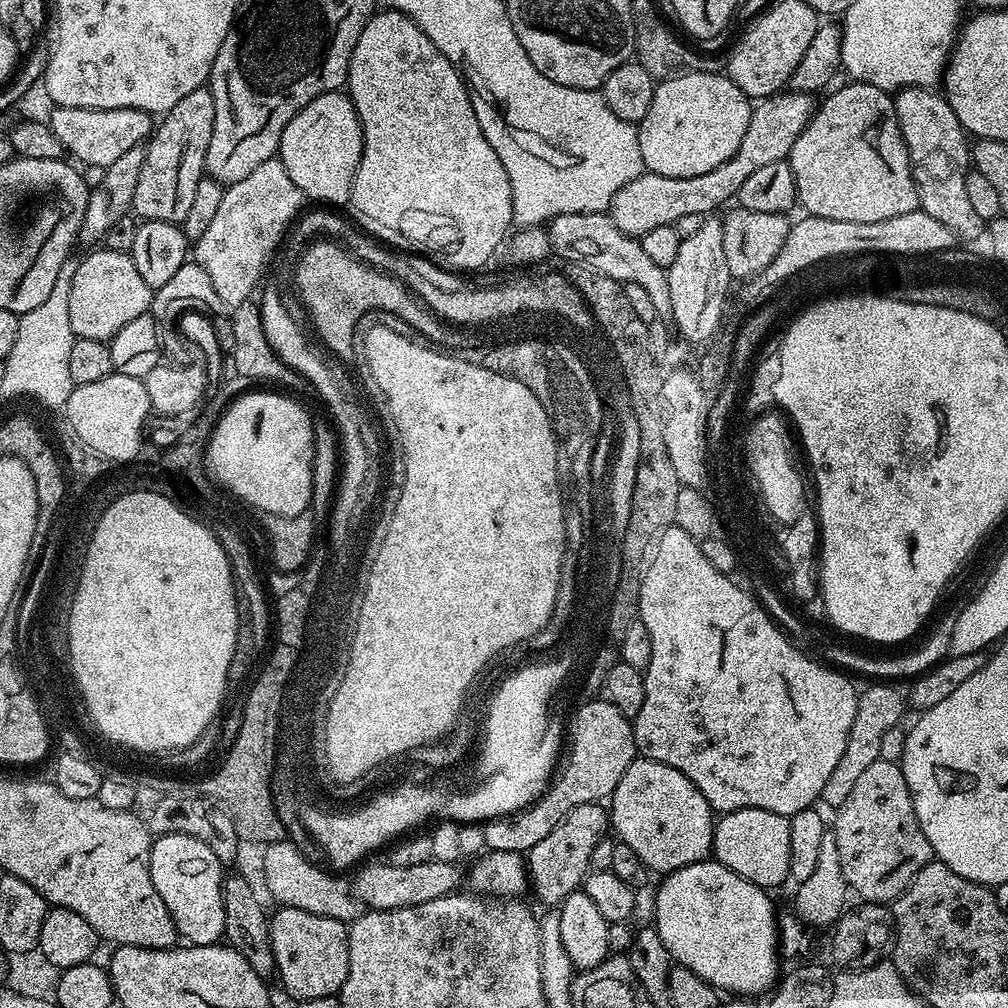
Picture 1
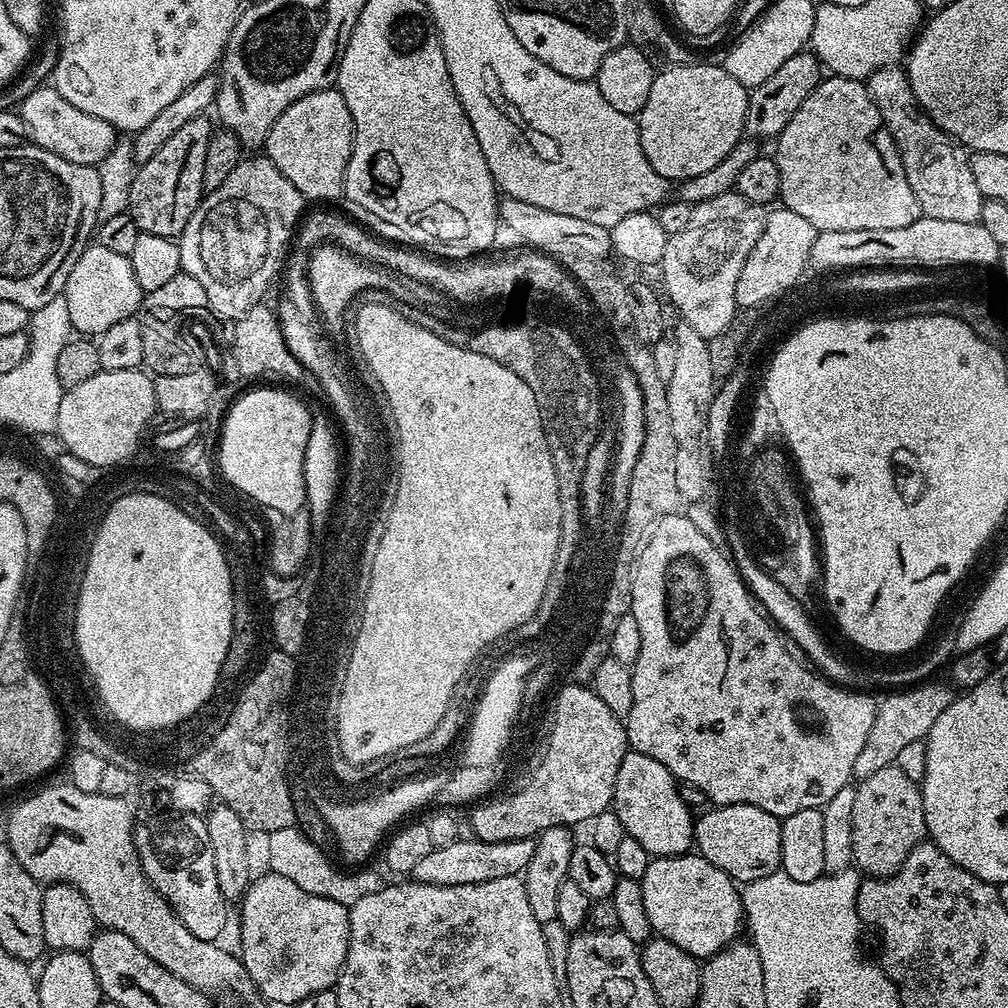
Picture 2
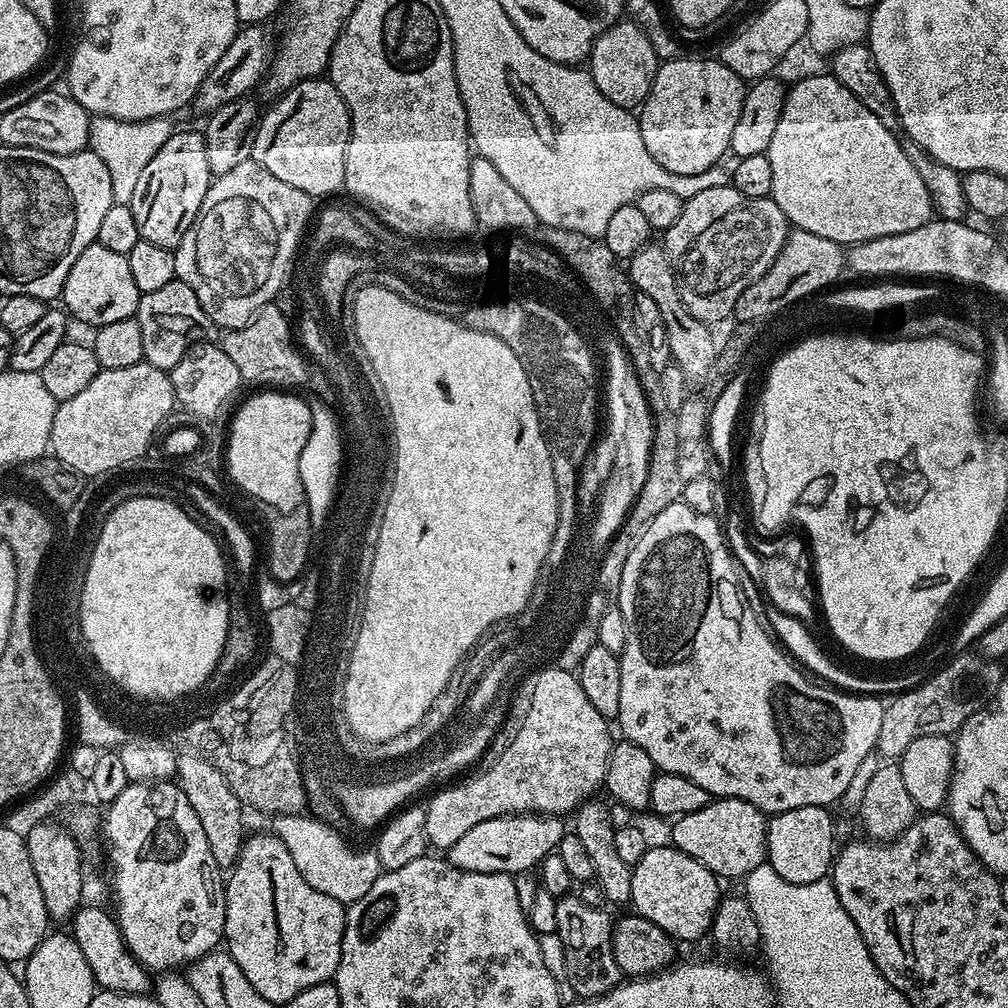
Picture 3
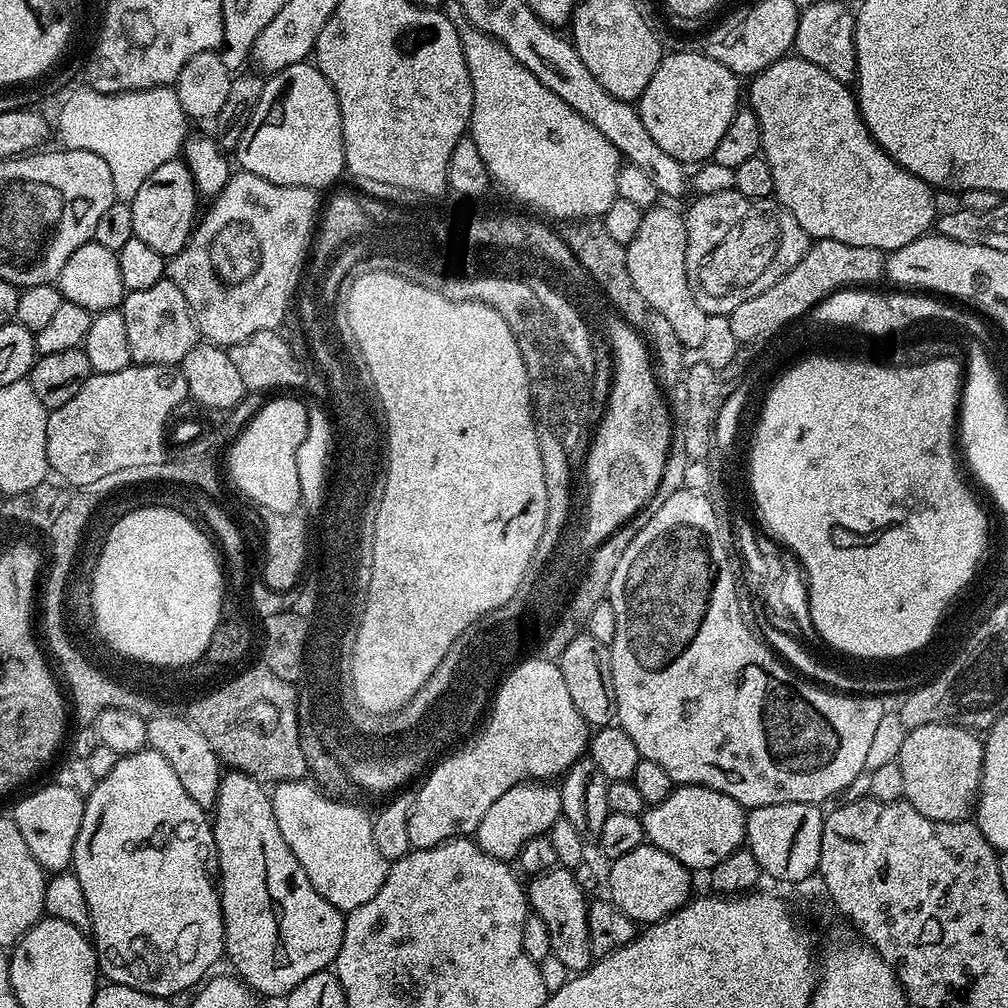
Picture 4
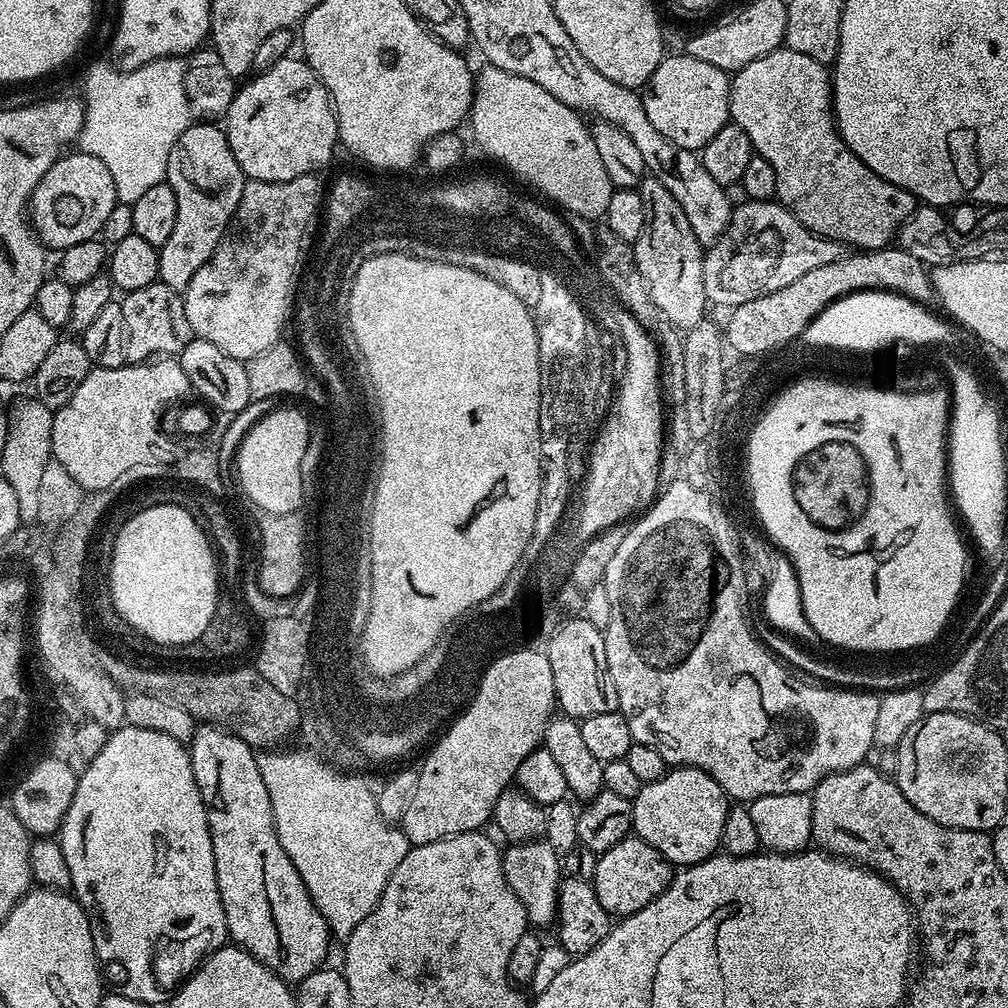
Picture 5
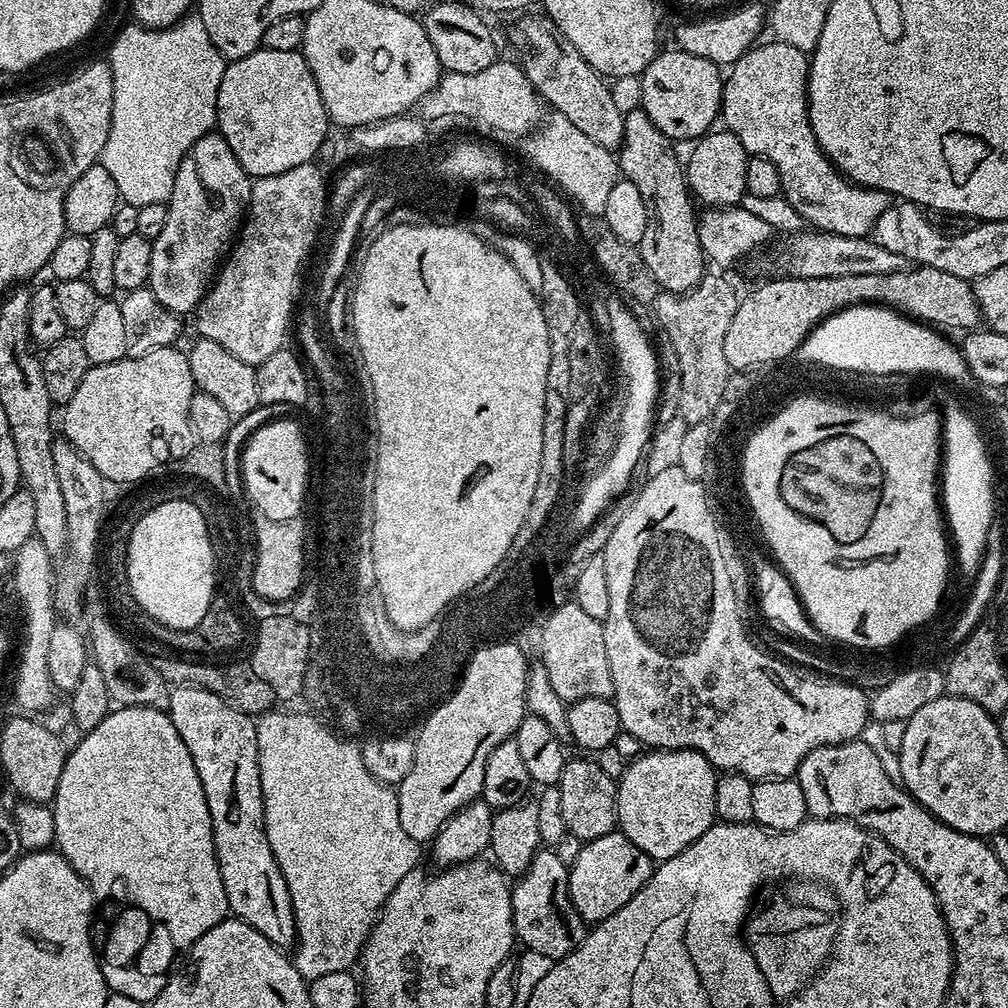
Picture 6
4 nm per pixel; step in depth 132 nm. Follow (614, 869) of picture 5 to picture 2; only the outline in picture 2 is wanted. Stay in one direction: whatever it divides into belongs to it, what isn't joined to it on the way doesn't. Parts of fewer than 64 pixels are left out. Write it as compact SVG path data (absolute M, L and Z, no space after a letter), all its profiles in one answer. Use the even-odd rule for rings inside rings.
M698 854L655 857L639 882L653 933L674 942L674 946L682 946L692 956L710 957L733 943L740 928L742 932L745 918L741 889L718 866Z

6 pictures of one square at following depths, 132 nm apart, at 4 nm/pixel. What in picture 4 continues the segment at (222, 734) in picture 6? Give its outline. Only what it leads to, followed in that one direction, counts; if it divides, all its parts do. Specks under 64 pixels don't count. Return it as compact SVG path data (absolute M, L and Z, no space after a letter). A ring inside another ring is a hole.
M225 771L220 778L211 822L216 843L220 908L224 911L226 960L236 967L235 975L253 993L283 998L298 986L298 982L306 982L310 974L318 974L335 965L344 937L345 913L330 906L330 902L314 890L310 878L306 878L306 870L302 870L298 858L294 858L290 846L286 846L282 830L278 830L269 789L261 781L245 772Z

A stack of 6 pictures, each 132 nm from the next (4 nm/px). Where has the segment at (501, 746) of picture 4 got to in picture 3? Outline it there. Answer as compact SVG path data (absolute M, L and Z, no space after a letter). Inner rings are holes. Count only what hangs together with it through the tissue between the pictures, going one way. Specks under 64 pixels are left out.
M555 666L542 669L532 680L532 693L528 696L528 709L524 712L524 721L521 722L520 729L513 734L512 741L497 754L496 761L489 768L482 769L481 772L473 771L471 774L465 775L463 778L457 779L455 782L436 790L441 790L441 792L434 793L432 801L426 804L424 817L426 818L426 838L429 845L433 849L440 848L436 850L447 850L450 846L454 846L454 842L458 842L458 838L462 838L462 834L467 834L470 826L478 826L478 822L490 822L490 818L498 818L499 816L539 814L541 816L558 816L564 818L567 817L567 812L568 815L575 813L581 804L585 804L587 800L593 799L599 793L596 791L601 791L604 788L604 775L606 774L608 759L610 758L610 750L614 743L614 737L612 737L612 732L608 728L611 728L609 720L602 714L598 714L598 710L594 710L594 705L590 703L590 698L586 698L585 692L582 690L580 677L576 672L567 672Z

